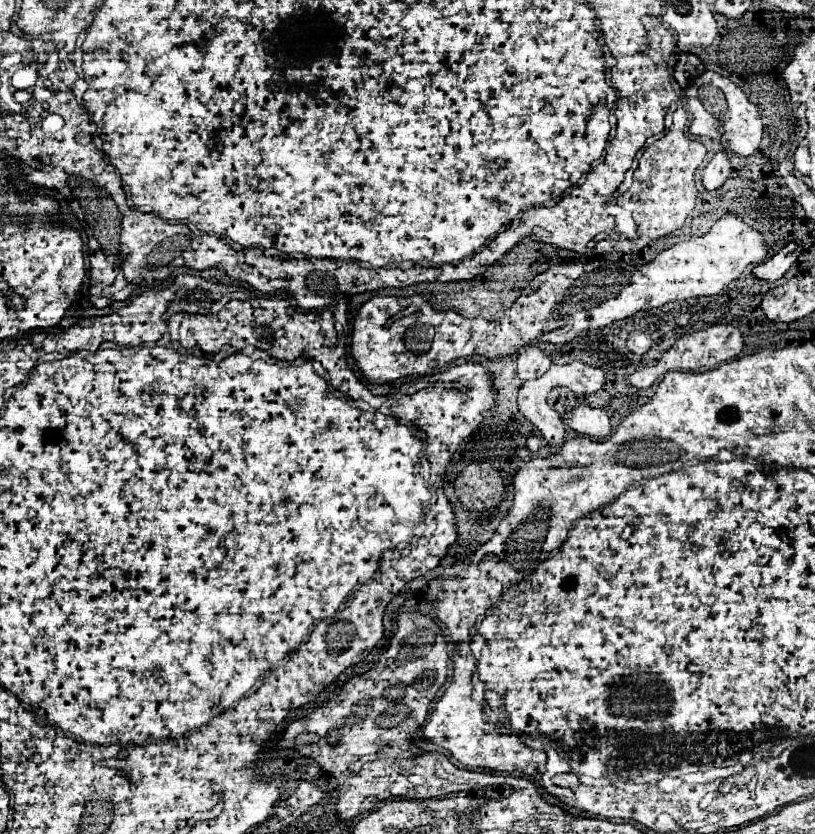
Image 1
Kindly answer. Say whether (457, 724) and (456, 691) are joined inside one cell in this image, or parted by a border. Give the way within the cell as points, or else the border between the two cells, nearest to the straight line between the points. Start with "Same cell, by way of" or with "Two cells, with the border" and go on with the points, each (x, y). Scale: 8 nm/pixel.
Same cell, by way of (463, 708)

